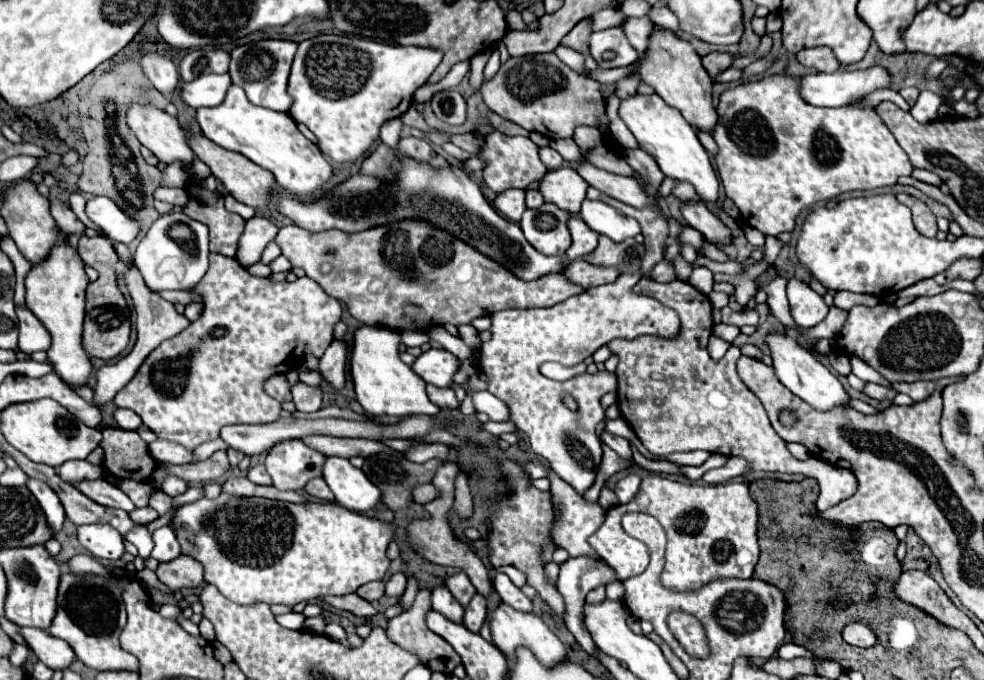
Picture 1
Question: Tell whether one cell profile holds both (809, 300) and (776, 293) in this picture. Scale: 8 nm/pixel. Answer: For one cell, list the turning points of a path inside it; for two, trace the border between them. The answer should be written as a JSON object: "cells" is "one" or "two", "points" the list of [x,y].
{"cells":"two","points":[[787,280],[786,290],[787,297],[789,300],[790,312],[792,313],[794,320],[798,323],[798,326],[801,326],[803,329]]}

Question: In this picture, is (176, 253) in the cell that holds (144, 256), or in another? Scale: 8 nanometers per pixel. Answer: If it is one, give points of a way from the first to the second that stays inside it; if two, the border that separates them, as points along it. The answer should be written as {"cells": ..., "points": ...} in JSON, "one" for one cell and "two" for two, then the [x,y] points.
{"cells":"one","points":[[161,255]]}

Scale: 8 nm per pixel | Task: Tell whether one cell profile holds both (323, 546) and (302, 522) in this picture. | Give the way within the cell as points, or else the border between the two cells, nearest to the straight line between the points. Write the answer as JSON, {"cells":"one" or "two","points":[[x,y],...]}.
{"cells":"one","points":[[313,534]]}

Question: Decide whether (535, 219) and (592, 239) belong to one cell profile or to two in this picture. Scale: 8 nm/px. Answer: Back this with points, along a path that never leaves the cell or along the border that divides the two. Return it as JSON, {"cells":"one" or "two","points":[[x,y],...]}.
{"cells":"two","points":[[565,255],[566,250],[568,250],[568,248],[571,246],[571,236],[567,227],[568,218],[571,218],[571,215]]}

